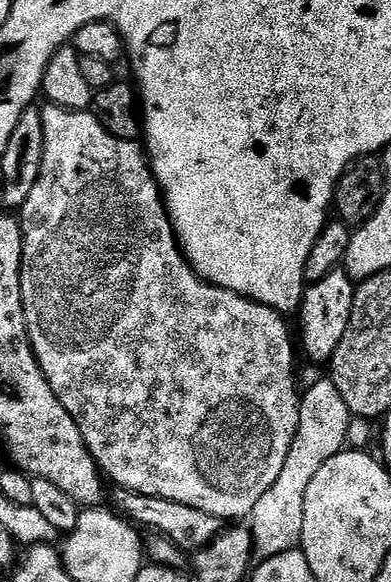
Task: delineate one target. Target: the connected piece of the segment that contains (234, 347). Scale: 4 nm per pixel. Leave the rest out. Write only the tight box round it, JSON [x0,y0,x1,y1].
[19,105,299,521]

